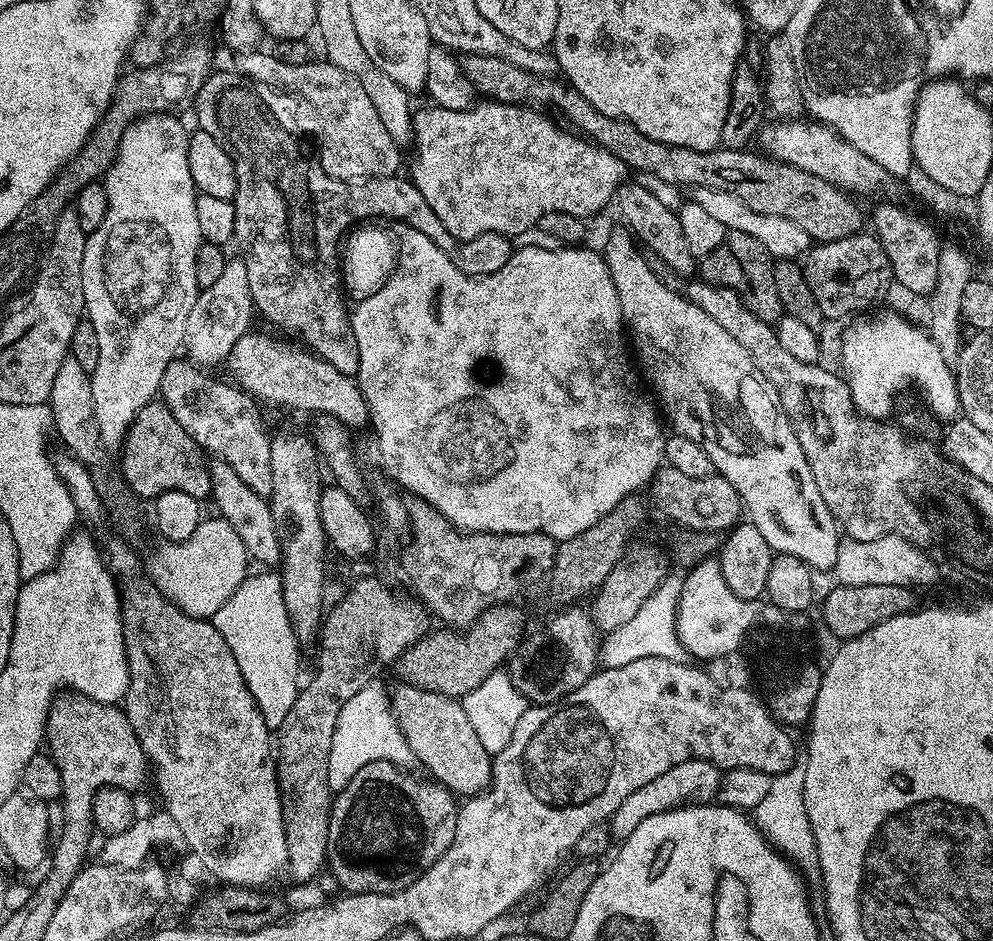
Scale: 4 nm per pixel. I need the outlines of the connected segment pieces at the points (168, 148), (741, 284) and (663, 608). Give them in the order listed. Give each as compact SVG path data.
M156 112L152 116L142 116L132 123L122 134L122 142L118 146L118 154L114 158L110 170L102 177L108 203L106 218L102 218L102 226L98 226L98 230L87 233L85 254L82 257L82 294L84 295L86 319L94 326L94 338L98 338L98 362L90 373L92 378L90 394L94 394L94 422L98 426L100 441L108 450L116 450L123 445L124 435L130 430L134 418L138 418L138 410L142 410L142 406L153 403L157 399L162 374L166 372L166 366L170 366L170 362L177 359L178 353L181 351L186 318L193 309L198 293L194 278L194 258L198 258L202 237L198 230L198 210L196 209L198 193L190 178L190 166L186 162L187 149L186 131L184 132L176 114Z
M728 232L722 246L703 257L698 264L698 276L706 284L717 284L729 288L742 300L750 314L758 314L758 318L769 322L776 322L784 312L782 302L778 298L778 286L774 286L774 258L750 234Z
M675 574L665 576L664 581L642 602L642 608L630 622L618 626L618 630L607 633L600 641L600 668L627 666L629 662L638 662L638 658L666 658L683 661L686 653L676 637L676 607L680 601L681 577Z

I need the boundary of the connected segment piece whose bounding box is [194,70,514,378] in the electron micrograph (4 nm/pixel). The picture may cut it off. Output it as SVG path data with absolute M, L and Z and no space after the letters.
M219 70L213 71L209 76L204 79L203 86L198 89L196 92L196 95L194 97L194 105L196 104L196 120L198 123L199 131L205 132L206 134L210 134L210 138L214 138L214 142L218 142L221 144L222 147L226 150L226 154L230 154L230 160L234 163L234 170L235 170L235 186L236 186L236 196L234 199L232 199L232 205L234 206L234 230L236 231L234 240L235 243L240 243L240 252L239 255L243 257L244 264L246 266L246 273L247 277L249 279L250 284L250 294L252 295L252 303L254 305L255 311L257 313L260 312L262 315L265 316L266 319L269 320L270 323L273 324L276 328L281 328L284 332L289 332L292 336L297 336L299 343L303 345L307 351L311 352L314 356L320 356L323 360L328 362L330 366L334 366L336 370L338 370L342 374L346 374L350 377L355 377L358 370L358 348L356 346L356 343L352 339L352 328L351 328L351 317L350 312L346 303L346 298L343 291L343 285L342 285L342 276L341 273L338 271L338 249L341 247L342 244L342 237L355 225L357 222L368 222L371 221L373 218L380 218L376 216L385 216L386 219L392 220L388 222L399 222L401 224L409 224L410 226L414 226L418 230L422 230L422 234L426 234L426 238L430 238L430 242L434 242L434 246L438 246L443 250L443 252L446 253L448 257L454 262L454 266L458 266L458 270L462 270L467 276L485 276L486 274L494 274L494 270L502 270L502 266L506 266L506 262L510 257L512 257L512 253L514 251L512 246L512 241L509 239L509 237L503 236L502 234L494 234L491 232L490 234L478 234L478 238L470 238L469 240L456 240L453 236L451 236L450 233L446 230L444 226L440 222L438 222L438 216L434 214L432 210L430 210L430 206L426 206L426 198L422 198L422 194L419 192L419 190L412 184L411 179L405 178L404 180L402 177L400 177L400 174L393 174L390 176L370 176L367 180L339 180L338 178L334 178L333 176L327 176L323 170L320 169L317 157L312 157L312 148L308 144L303 144L302 141L300 141L300 128L298 125L296 125L296 116L294 113L291 112L290 109L288 109L288 104L284 100L285 97L281 95L277 89L271 88L270 86L266 86L265 84L260 84L257 82L257 80L249 80L246 76L241 76L239 72L235 70L229 70L229 72L219 72Z

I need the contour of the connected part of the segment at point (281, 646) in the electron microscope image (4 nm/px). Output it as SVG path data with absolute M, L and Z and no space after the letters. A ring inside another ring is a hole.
M272 570L260 571L257 576L245 576L230 602L226 602L226 606L210 619L230 648L230 654L234 654L234 662L238 664L266 726L275 730L282 726L282 718L290 714L290 706L294 706L298 691L296 679L300 676L300 644L286 614L279 575Z

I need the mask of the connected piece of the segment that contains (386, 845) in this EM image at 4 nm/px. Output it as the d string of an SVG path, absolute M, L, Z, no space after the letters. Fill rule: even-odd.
M386 761L370 762L358 770L358 774L354 775L348 785L344 789L335 793L334 799L330 804L328 813L328 859L327 867L332 867L332 872L336 875L336 880L341 884L345 893L350 892L377 892L378 894L386 894L387 892L397 892L406 886L410 886L410 882L414 882L424 873L427 868L434 866L434 862L438 862L438 858L450 846L450 842L454 842L454 826L456 825L456 814L458 811L457 799L453 793L447 788L435 782L427 782L423 784L416 776L411 776L408 770L405 770L399 764L391 764Z

